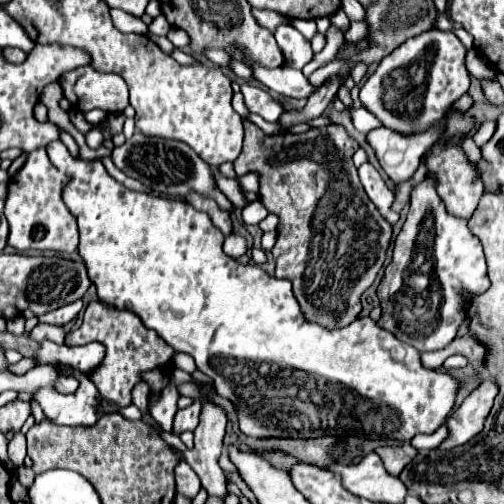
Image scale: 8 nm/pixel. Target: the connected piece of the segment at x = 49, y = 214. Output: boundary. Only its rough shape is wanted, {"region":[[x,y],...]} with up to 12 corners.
{"region":[[45,149],[9,181],[17,251],[73,253],[79,231]]}

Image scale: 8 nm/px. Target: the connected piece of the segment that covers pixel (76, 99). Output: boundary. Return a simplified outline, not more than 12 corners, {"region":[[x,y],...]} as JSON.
{"region":[[77,67],[59,79],[79,111],[121,113],[129,105],[115,73]]}

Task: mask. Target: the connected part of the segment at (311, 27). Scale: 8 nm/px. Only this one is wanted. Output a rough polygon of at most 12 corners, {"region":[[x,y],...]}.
{"region":[[291,21],[305,39],[311,39],[317,33],[315,21]]}

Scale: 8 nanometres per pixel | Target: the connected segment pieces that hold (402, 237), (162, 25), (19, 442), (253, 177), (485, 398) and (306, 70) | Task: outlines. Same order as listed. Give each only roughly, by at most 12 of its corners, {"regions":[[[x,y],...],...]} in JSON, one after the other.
{"regions":[[[433,179],[411,193],[377,297],[417,351],[489,287],[481,241]],[[163,15],[151,21],[147,33],[167,37],[171,25]],[[17,432],[8,445],[8,454],[17,467],[24,466],[26,438]],[[249,171],[239,177],[243,191],[259,191],[259,173]],[[491,377],[449,417],[449,449],[473,439],[499,393]],[[329,27],[326,45],[302,69],[308,78],[335,59],[339,39],[337,27]]]}

